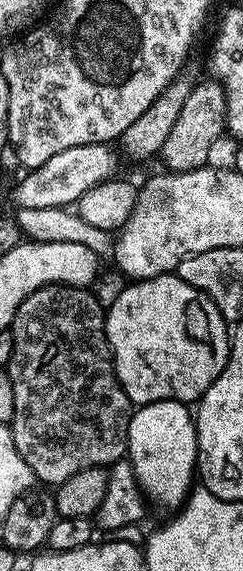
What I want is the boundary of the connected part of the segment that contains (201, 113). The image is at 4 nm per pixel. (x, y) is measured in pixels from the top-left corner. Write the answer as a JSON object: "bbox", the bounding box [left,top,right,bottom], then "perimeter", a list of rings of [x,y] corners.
{"bbox":[161,80,227,174],"perimeter":[[[217,80],[211,82],[198,82],[192,85],[189,92],[189,100],[185,100],[181,108],[181,116],[177,119],[177,124],[173,124],[173,132],[169,132],[169,140],[165,140],[161,151],[161,159],[168,171],[180,174],[190,170],[199,170],[212,161],[211,149],[219,142],[219,137],[224,137],[227,125],[227,97],[223,91],[223,86]]]}

